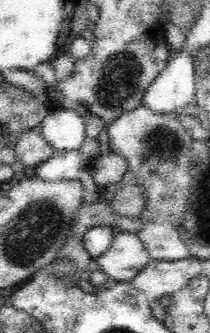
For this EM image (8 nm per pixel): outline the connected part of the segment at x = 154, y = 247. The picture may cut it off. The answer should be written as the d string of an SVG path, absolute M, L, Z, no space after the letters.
M142 104L105 125L102 135L102 138L107 140L109 149L124 156L128 161L127 171L136 177L137 183L144 189L146 206L141 216L145 221L141 230L136 233L154 260L180 260L189 255L189 247L181 239L179 225L182 214L186 212L186 204L190 196L190 184L192 184L190 156L192 156L194 142L180 123L179 117L176 113L165 115L154 112Z

